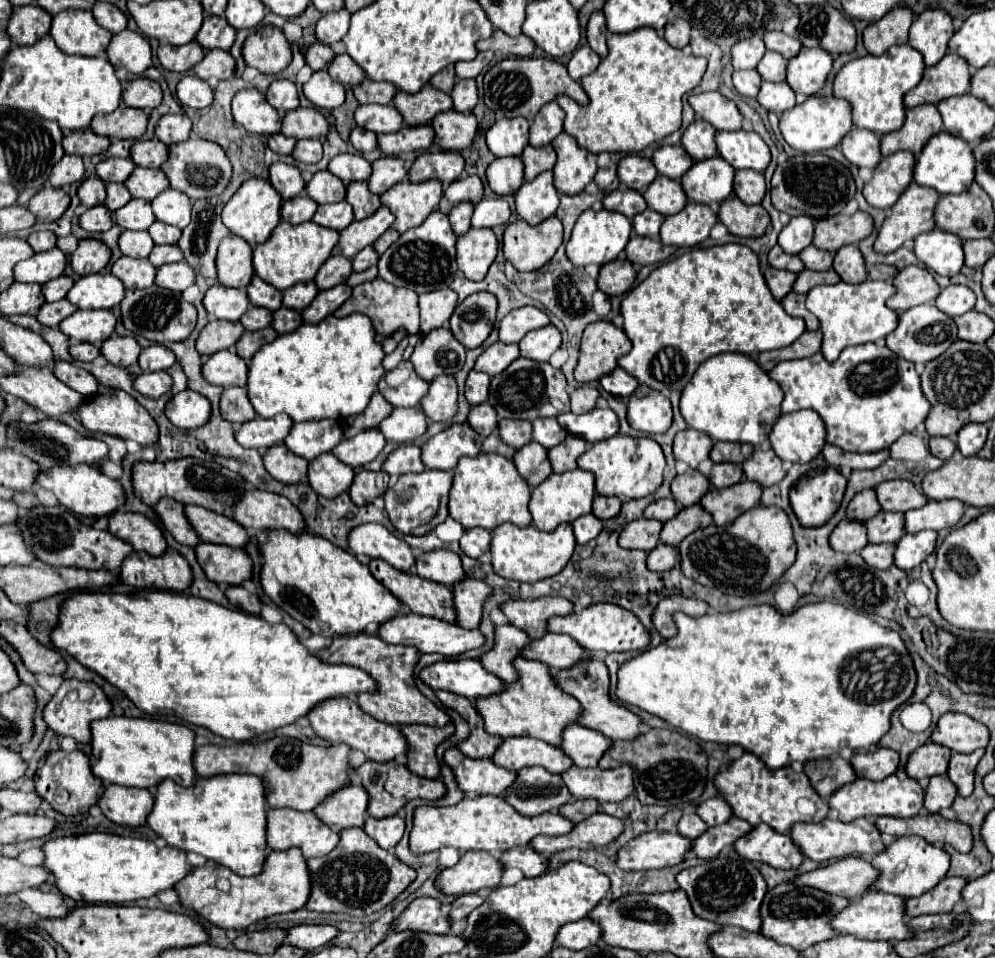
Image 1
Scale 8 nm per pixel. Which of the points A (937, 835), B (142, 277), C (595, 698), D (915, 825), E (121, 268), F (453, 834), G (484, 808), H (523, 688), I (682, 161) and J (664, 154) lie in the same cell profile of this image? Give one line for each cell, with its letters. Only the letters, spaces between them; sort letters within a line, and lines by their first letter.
A D
B E
C
F G
H
I J

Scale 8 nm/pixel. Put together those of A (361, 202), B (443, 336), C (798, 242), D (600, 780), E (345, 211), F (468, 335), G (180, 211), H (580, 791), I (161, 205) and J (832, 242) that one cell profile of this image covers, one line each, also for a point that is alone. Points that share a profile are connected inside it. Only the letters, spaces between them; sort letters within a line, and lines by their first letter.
A
B
C
D H
E
F
G I
J

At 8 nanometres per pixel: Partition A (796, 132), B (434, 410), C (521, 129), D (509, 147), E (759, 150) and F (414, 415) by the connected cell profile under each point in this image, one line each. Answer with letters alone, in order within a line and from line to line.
A
B
C D
E
F

